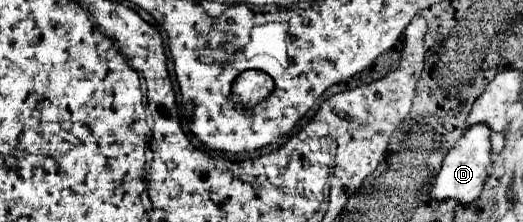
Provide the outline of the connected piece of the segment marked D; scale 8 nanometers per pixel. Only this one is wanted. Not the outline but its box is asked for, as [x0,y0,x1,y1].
[431,125,491,205]

